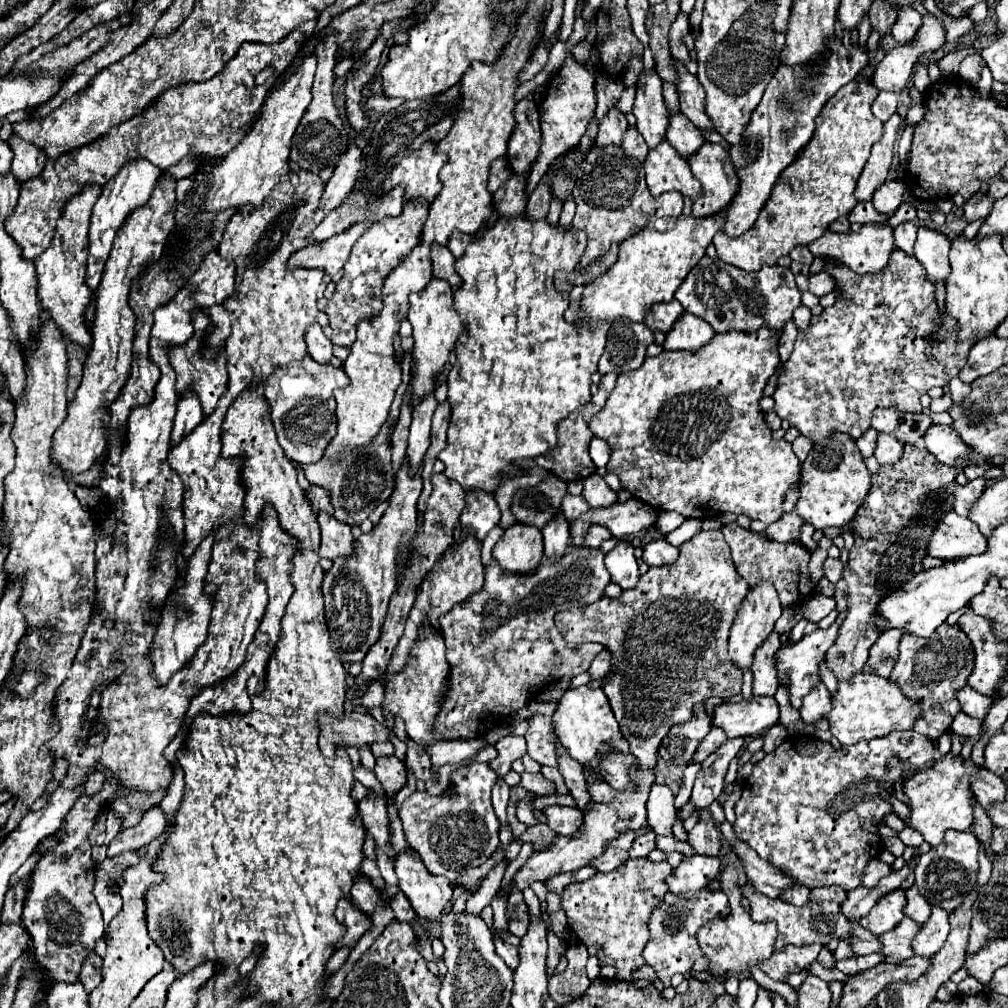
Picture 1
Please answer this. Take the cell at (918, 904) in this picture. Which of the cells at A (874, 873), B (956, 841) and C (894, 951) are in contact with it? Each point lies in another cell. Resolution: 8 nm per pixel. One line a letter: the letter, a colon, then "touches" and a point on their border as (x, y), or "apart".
A: apart
B: touches (922, 894)
C: touches (914, 920)

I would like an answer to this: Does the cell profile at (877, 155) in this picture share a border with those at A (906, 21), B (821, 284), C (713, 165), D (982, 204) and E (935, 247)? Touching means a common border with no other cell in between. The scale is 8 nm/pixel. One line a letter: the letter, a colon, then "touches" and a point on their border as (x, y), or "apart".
A: apart
B: apart
C: apart
D: apart
E: apart

